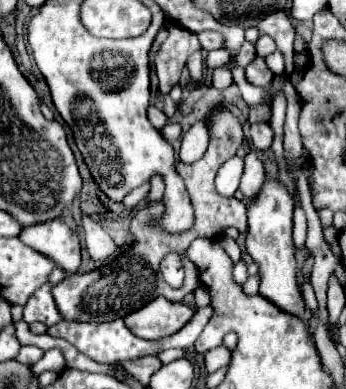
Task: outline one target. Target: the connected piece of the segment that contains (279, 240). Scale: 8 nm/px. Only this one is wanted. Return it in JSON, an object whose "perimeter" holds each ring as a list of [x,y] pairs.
{"perimeter":[[[267,178],[261,194],[255,196],[255,202],[249,202],[249,228],[245,238],[245,248],[253,262],[259,266],[259,294],[267,298],[271,304],[275,304],[279,310],[299,316],[311,326],[311,320],[305,316],[305,302],[301,296],[301,284],[297,280],[297,260],[295,260],[295,246],[291,238],[293,230],[293,200],[285,186],[275,180]]]}

